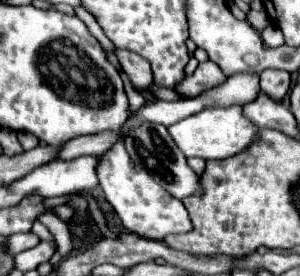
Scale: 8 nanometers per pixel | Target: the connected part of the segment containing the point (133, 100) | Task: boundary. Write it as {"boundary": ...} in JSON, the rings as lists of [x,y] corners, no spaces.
{"boundary":[[[120,72],[122,80],[124,80],[124,88],[126,88],[126,94],[130,96],[130,112],[136,112],[140,106],[144,106],[146,98],[132,86],[132,82],[126,78],[126,72]]]}

